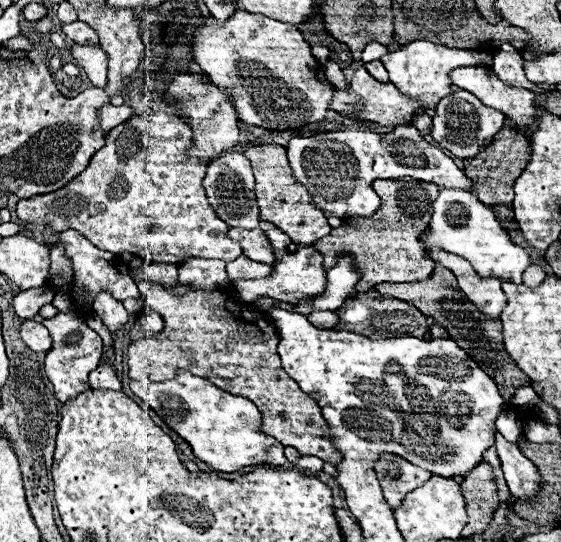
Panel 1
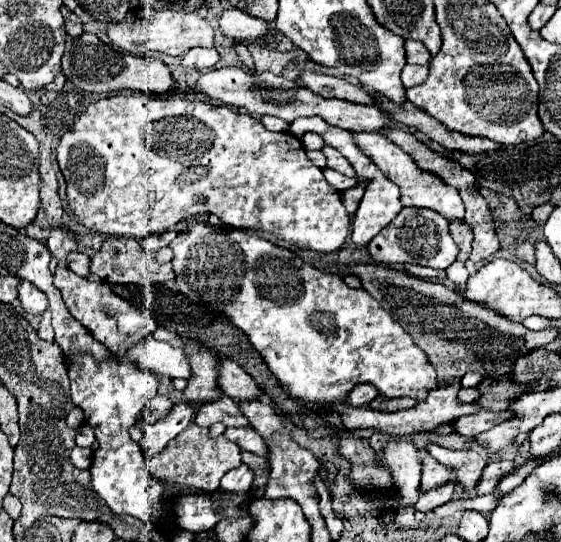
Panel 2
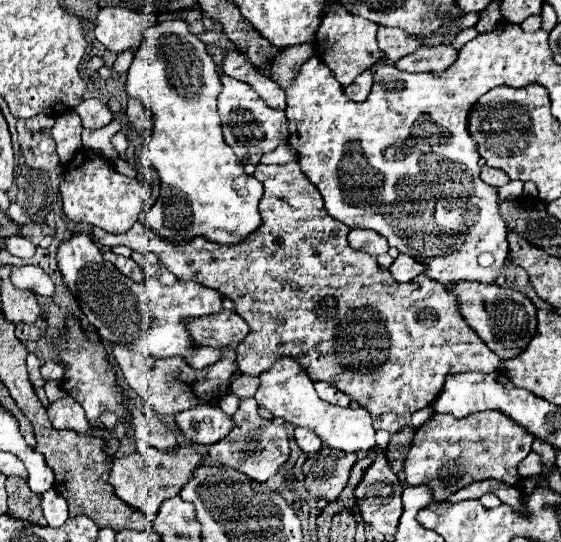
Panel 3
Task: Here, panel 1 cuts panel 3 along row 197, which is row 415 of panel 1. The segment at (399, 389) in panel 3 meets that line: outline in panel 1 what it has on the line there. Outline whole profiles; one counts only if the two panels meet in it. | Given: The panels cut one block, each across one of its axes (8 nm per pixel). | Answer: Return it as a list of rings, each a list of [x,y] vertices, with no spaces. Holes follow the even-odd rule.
[[[206,258],[184,260],[184,264],[180,264],[180,284],[192,284],[194,292],[177,295],[150,280],[138,282],[145,308],[158,312],[164,318],[164,328],[154,336],[148,336],[144,340],[130,344],[130,348],[128,348],[130,378],[142,380],[142,372],[144,372],[150,380],[160,382],[160,380],[170,380],[172,376],[176,376],[178,368],[184,368],[196,376],[210,380],[212,384],[220,386],[222,390],[226,390],[230,394],[252,400],[264,418],[262,432],[276,438],[282,446],[294,446],[300,454],[318,456],[324,462],[338,464],[340,452],[328,438],[324,438],[324,434],[328,434],[328,426],[326,426],[326,420],[320,416],[320,406],[316,404],[316,400],[312,400],[312,396],[304,394],[296,386],[296,382],[290,380],[290,376],[286,376],[282,364],[276,358],[278,338],[272,338],[273,332],[276,336],[276,330],[264,313],[256,308],[248,308],[248,306],[240,304],[236,298],[232,298],[230,278],[226,274],[226,262],[224,260],[206,260]]]

